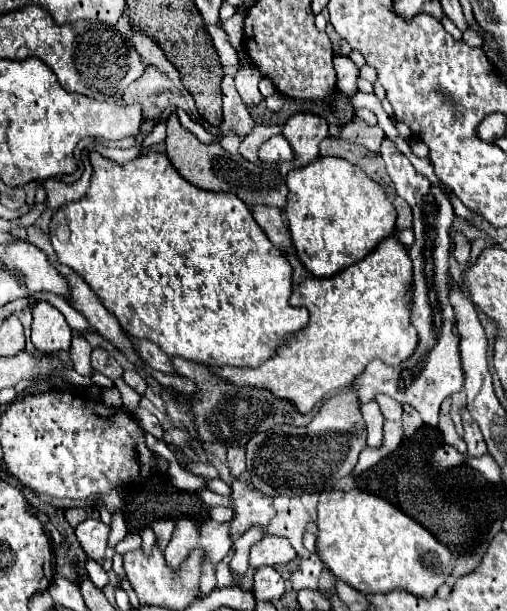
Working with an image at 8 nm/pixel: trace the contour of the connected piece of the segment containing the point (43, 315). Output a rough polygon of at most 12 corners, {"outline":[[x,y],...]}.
{"outline":[[49,302],[33,306],[31,342],[53,354],[71,346],[73,330]]}

